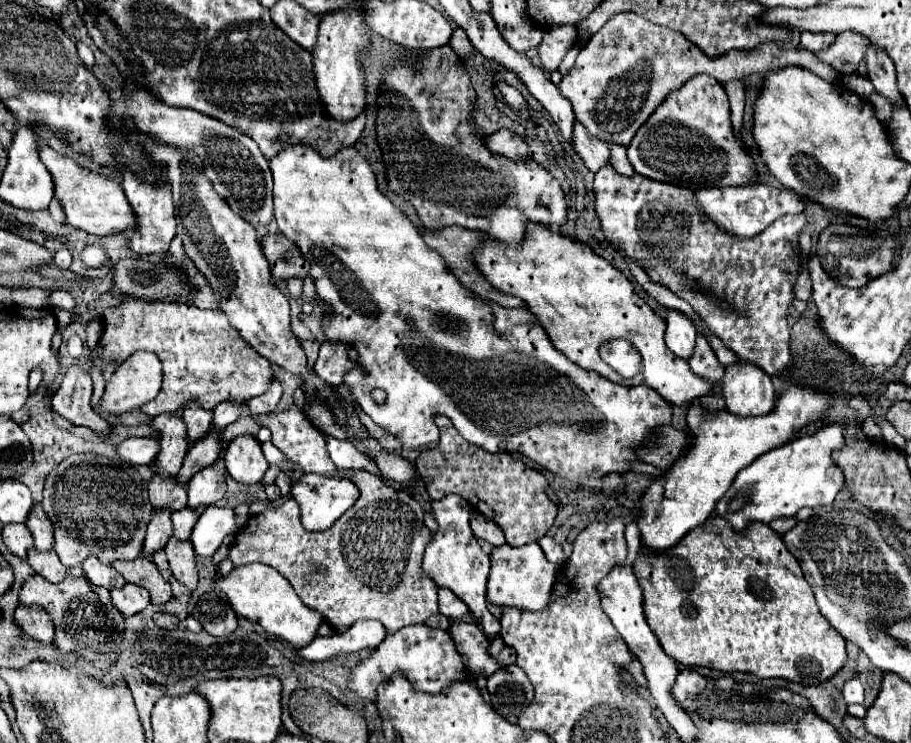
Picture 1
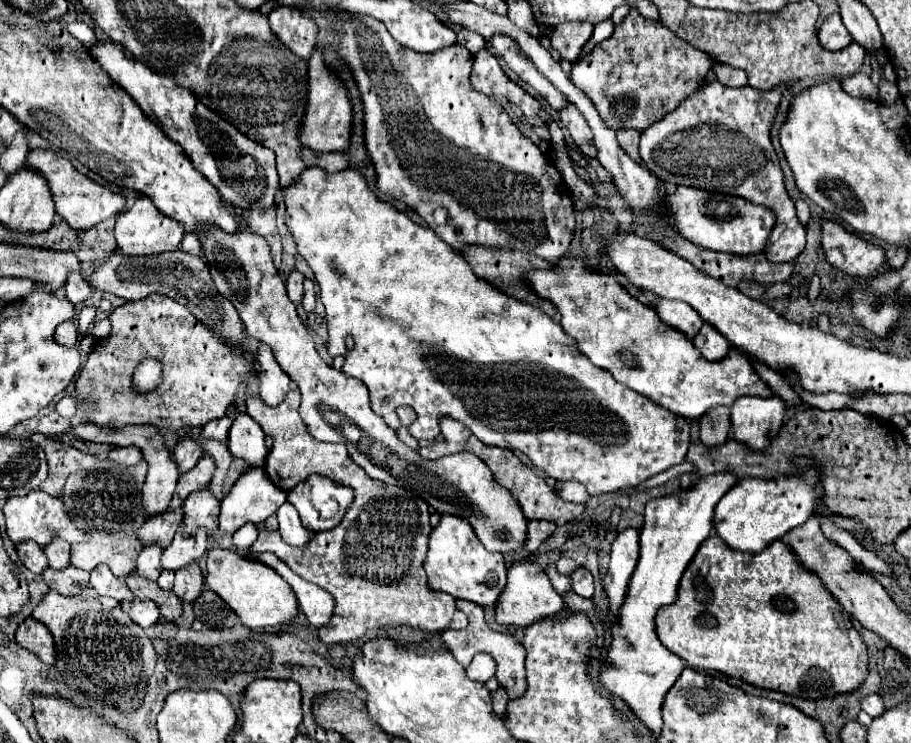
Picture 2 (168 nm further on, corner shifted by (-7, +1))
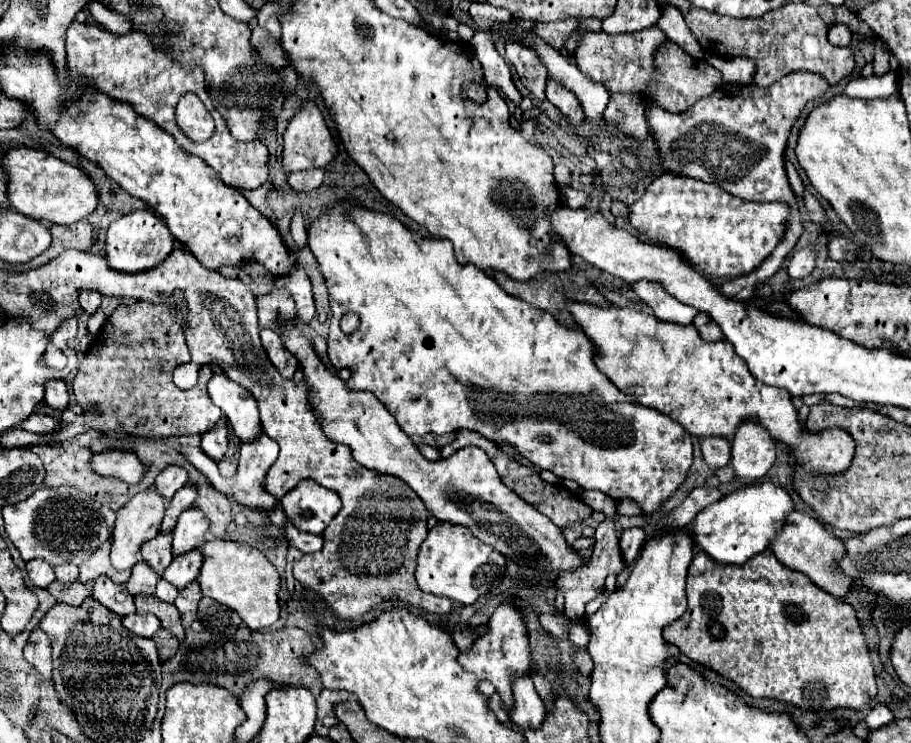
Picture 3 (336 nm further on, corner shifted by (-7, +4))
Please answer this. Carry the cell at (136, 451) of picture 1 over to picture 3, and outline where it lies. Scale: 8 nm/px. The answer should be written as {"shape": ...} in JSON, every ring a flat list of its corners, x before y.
{"shape":[[109,449,97,453,91,465,93,471,97,471,99,475,111,475,125,483,139,483,145,473,145,467,137,459,137,455,133,451,123,451,123,449]]}

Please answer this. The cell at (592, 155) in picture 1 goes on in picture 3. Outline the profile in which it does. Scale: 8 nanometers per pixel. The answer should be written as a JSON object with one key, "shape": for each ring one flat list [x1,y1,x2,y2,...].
{"shape":[[549,79,549,83,547,83,547,99,569,119,569,123,579,125,583,121,585,115,583,115,579,101,575,99,575,95,553,79]]}

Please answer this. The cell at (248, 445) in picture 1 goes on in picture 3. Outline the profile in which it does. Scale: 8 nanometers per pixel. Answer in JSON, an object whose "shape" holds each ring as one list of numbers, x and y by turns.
{"shape":[[215,375,209,381,209,397,229,419,239,443,255,441,263,433,257,401,247,389,233,383,227,375]]}

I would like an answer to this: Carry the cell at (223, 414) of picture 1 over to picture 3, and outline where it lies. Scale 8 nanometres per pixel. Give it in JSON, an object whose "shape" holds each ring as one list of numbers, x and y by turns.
{"shape":[[227,425,223,427,213,427,209,429,209,433,201,435,201,449,215,461,223,459,225,451,227,451,227,441,229,441,229,433,227,433]]}

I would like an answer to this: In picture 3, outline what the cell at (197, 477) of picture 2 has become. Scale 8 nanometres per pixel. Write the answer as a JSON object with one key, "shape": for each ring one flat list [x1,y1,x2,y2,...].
{"shape":[[187,481,183,485,183,489,179,489,173,499,169,501,169,507,165,511,165,517,163,517,163,523,161,523,161,531,167,533,167,531,173,531,175,523,177,523,177,517,181,511,189,509,197,499,197,485,193,485,193,481]]}

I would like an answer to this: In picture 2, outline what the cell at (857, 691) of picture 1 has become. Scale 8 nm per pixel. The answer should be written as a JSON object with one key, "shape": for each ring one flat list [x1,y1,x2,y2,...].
{"shape":[[877,694,865,696,865,698,861,700,861,708,863,708,871,718,877,718,877,716,881,716,881,714,885,712,883,700,881,700,881,696,877,696]]}

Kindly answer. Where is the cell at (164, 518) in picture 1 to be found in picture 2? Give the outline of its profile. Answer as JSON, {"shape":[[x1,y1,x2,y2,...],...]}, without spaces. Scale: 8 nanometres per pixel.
{"shape":[[147,546,141,550,139,558,137,558,137,576,143,576,143,578,149,578,149,580,157,580,159,574,161,574,161,546]]}

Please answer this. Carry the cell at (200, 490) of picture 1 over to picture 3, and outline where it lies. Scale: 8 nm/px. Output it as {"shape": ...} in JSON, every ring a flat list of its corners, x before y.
{"shape":[[187,509,181,513,175,529,173,529,173,555,191,551,201,547,207,541,207,529,209,529,209,519,201,509]]}

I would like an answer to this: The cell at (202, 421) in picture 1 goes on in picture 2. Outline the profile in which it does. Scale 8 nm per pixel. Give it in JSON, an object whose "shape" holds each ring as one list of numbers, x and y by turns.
{"shape":[[191,432,185,434,185,440,181,440,181,444,173,450,173,462,179,466,179,472,189,472,201,458,201,446,193,444,193,440,189,440]]}

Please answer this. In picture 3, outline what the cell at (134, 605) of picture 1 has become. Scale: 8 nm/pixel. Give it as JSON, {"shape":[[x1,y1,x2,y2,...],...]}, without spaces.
{"shape":[[133,613,129,617,123,617,123,625,131,633,137,633,141,637,153,637,153,633,161,627,157,617,153,617,153,615,137,615,137,613]]}

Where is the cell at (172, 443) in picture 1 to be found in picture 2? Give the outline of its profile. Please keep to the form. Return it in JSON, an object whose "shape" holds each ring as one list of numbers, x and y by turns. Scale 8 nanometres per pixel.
{"shape":[[79,424,79,426,69,426,65,434,71,434,83,442,141,448,143,458,149,462,149,474,147,474,147,480,145,480,143,490,141,490,143,510,145,510,147,518,153,518,153,516,159,516,161,512,165,512,169,508,169,502,171,502,171,496,175,492,175,484,179,480,179,474,177,474,177,466,171,460,171,452,165,448,165,444,161,444,161,432,157,432,157,428,153,428,153,426,125,426,119,430,105,430,105,428,97,428,95,424]]}

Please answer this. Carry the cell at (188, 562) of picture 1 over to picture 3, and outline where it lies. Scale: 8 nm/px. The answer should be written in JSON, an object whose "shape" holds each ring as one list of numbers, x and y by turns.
{"shape":[[195,579,195,581,191,581,185,589,179,591,179,595,177,595,177,599,175,599,175,607,179,609,179,613,195,611,199,599,201,599,201,589,199,589,197,579]]}

